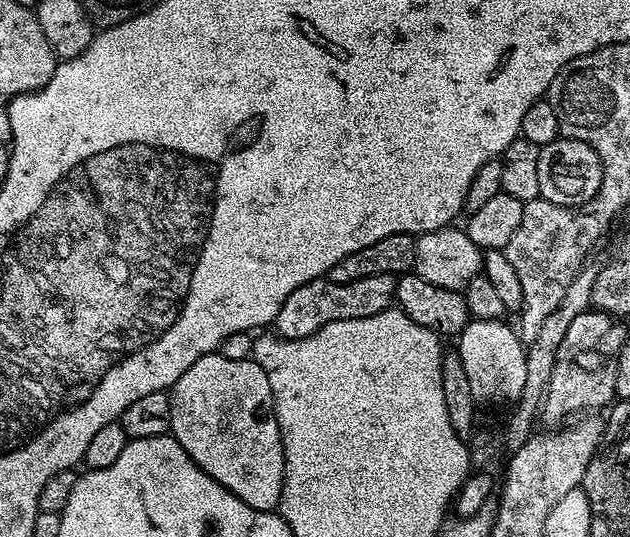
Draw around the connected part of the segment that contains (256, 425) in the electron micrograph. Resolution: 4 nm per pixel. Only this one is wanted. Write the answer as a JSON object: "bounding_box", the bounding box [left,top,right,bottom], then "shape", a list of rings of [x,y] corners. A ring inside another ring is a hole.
{"bounding_box":[169,351,285,510],"shape":[[[218,351],[206,353],[177,379],[169,396],[170,436],[185,447],[189,459],[249,507],[278,510],[285,455],[269,375],[263,368],[253,359],[225,359]]]}

